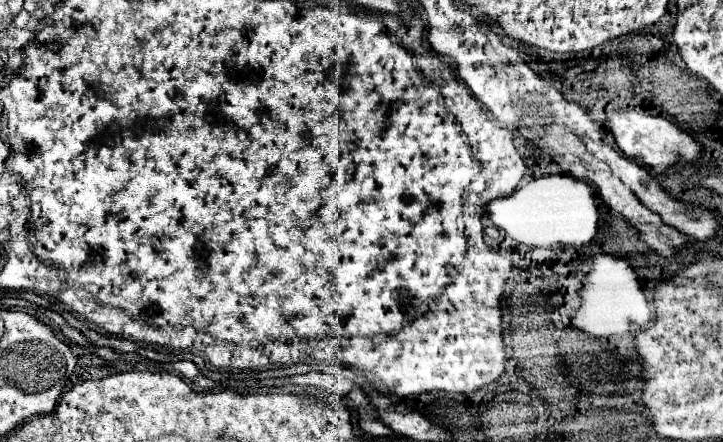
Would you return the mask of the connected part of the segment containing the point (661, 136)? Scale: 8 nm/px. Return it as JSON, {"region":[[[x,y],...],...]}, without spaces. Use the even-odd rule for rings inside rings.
{"region":[[[610,112],[606,116],[606,124],[610,126],[618,148],[632,160],[648,164],[658,172],[666,172],[670,164],[682,160],[694,160],[700,154],[700,146],[682,130],[666,122],[664,118],[650,116],[644,112]]]}

